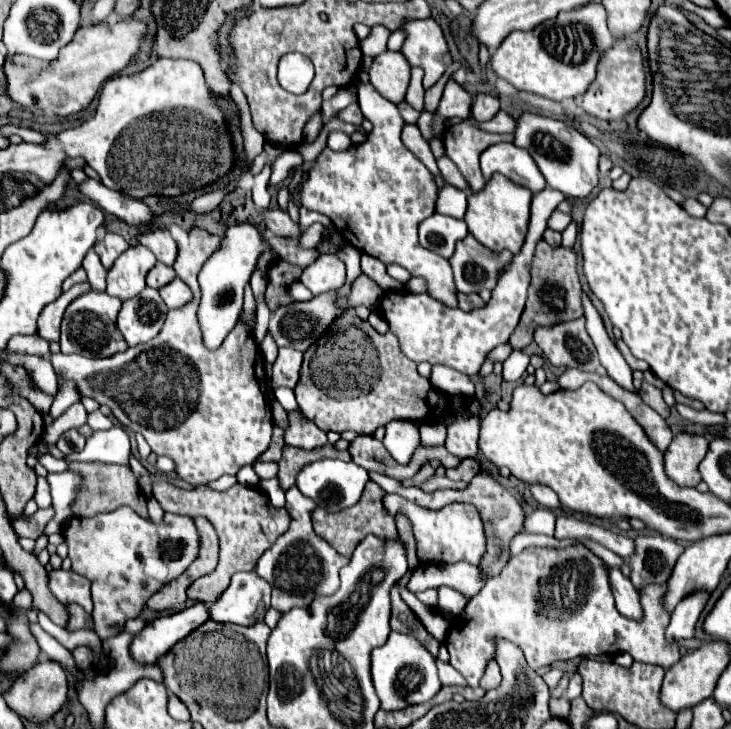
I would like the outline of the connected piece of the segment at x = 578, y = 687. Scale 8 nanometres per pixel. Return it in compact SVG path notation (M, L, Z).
M574 672L570 676L570 684L568 684L568 690L566 690L566 698L568 700L574 700L582 694L582 676L578 672Z

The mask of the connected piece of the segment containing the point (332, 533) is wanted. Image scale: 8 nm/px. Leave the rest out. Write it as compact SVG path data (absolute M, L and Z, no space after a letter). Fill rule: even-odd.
M368 482L366 488L364 488L364 496L352 506L352 508L346 508L346 510L340 510L340 512L328 512L328 510L322 510L322 508L314 508L312 512L312 524L314 524L314 530L318 536L322 536L334 550L338 550L338 554L342 556L352 556L354 548L368 536L368 534L374 534L378 538L384 538L384 540L396 540L398 538L398 532L396 532L396 518L392 514L386 512L384 508L384 502L382 498L386 496L386 492L376 484L376 482Z

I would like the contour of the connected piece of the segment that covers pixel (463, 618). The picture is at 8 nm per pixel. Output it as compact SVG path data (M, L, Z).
M572 546L564 550L552 550L552 548L526 548L520 554L510 558L510 564L502 570L500 576L486 580L478 596L472 596L464 608L462 614L458 614L450 622L446 648L450 654L450 664L466 678L468 686L476 688L484 668L486 660L494 658L494 638L502 636L508 640L514 640L524 656L530 668L538 670L542 666L550 666L556 660L572 660L572 658L586 658L596 654L618 654L618 652L630 652L630 656L638 662L658 664L662 668L670 668L680 660L680 647L696 649L702 640L692 638L678 642L668 642L664 632L670 622L670 614L662 606L662 596L666 594L666 586L660 584L646 584L640 588L640 602L644 608L644 616L640 622L624 618L614 604L612 588L606 576L606 564L596 558L588 548L584 546Z

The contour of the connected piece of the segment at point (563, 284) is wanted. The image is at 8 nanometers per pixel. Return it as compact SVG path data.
M544 238L538 240L534 258L530 262L530 286L528 286L526 308L522 312L518 328L514 330L514 336L510 336L510 344L516 350L522 350L532 342L536 326L560 324L582 316L582 306L580 306L582 286L576 264L578 264L578 254L574 248L564 248L564 246L552 248Z

